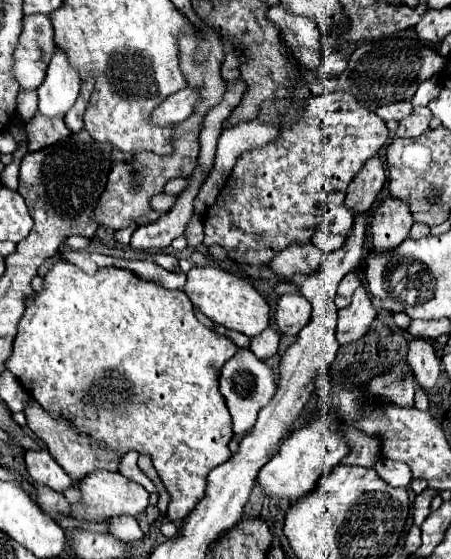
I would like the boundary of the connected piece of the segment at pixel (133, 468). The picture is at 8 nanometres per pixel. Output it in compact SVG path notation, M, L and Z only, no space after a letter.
M136 452L126 453L120 465L119 472L127 478L141 484L149 493L157 493L154 483L138 468L138 454Z

